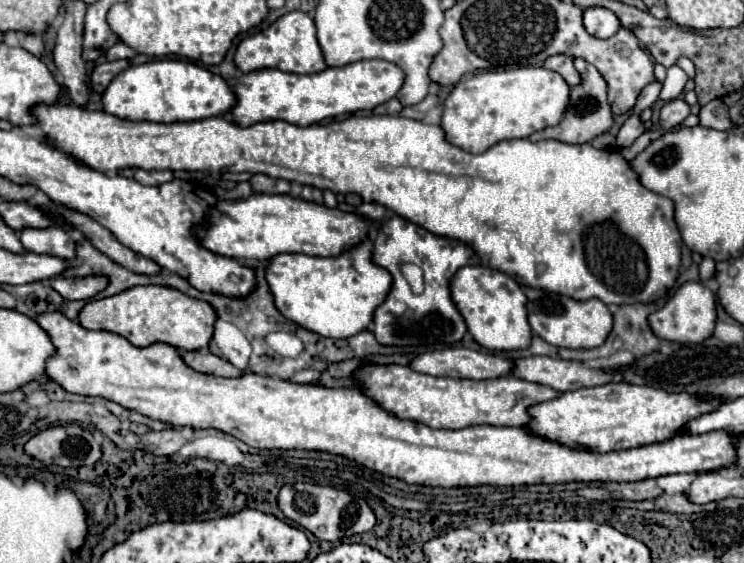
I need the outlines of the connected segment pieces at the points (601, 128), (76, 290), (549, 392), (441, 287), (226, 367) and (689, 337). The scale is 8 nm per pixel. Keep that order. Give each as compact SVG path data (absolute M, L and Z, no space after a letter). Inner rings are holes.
M574 59L574 67L580 73L582 81L580 85L570 89L570 105L562 117L562 121L554 127L546 127L534 135L530 135L530 141L542 141L542 139L558 139L564 143L574 143L574 145L582 145L582 143L590 143L594 137L606 133L612 127L612 107L608 101L608 83L604 77L600 77L600 73L596 69L590 69L590 65L584 59Z
M88 275L88 277L72 277L72 279L64 279L64 277L54 277L52 279L52 287L66 299L82 299L88 301L92 299L96 293L104 291L108 287L110 279L106 275Z
M384 365L384 367L364 367L356 373L362 391L372 395L386 411L392 411L400 419L416 419L434 429L462 429L468 425L504 425L504 427L522 427L530 423L528 407L560 397L560 391L516 379L516 377L498 377L486 381L474 379L450 379L450 377L432 377L416 373L410 367L402 365Z
M394 215L384 221L378 237L374 241L372 261L382 269L392 269L392 287L386 301L374 311L374 337L380 345L394 347L420 347L420 349L440 349L458 343L466 325L458 309L450 299L448 281L464 265L478 265L480 257L462 241L432 235L424 227L410 223L404 217ZM402 263L414 263L424 269L424 293L414 295L400 273Z
M200 349L200 351L178 351L178 355L182 357L182 361L198 371L198 373L210 373L216 377L240 377L242 371L236 371L236 367L232 367L232 363L228 363L226 359L210 353L208 349Z
M688 281L676 289L676 293L664 303L662 309L650 313L648 323L652 327L652 333L660 339L676 343L702 343L712 335L712 327L716 323L714 293L700 281Z

